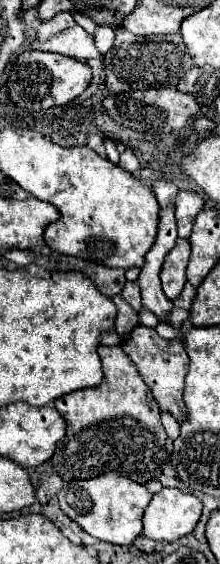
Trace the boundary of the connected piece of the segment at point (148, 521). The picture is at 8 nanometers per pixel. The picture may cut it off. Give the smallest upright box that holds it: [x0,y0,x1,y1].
[144,489,202,541]

